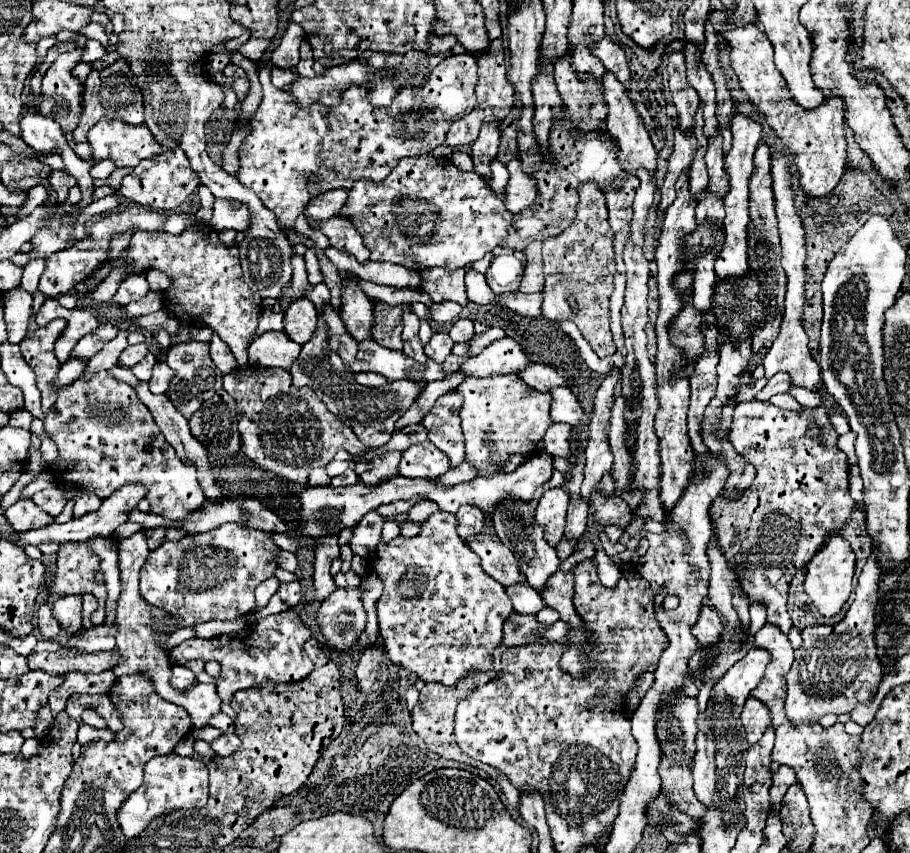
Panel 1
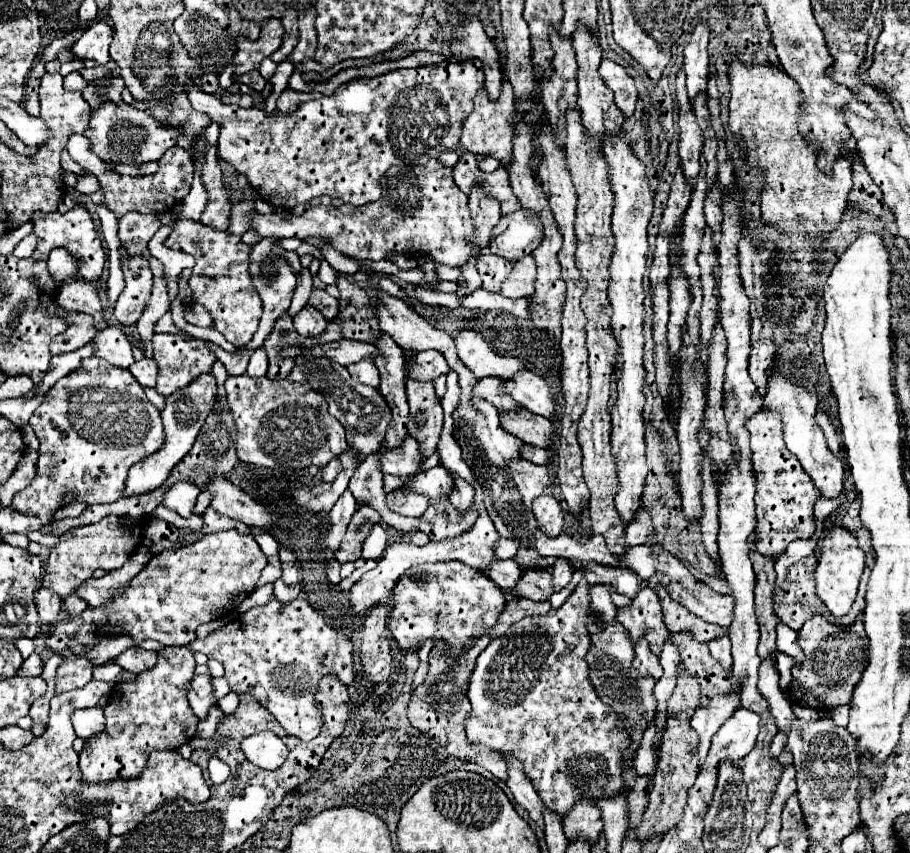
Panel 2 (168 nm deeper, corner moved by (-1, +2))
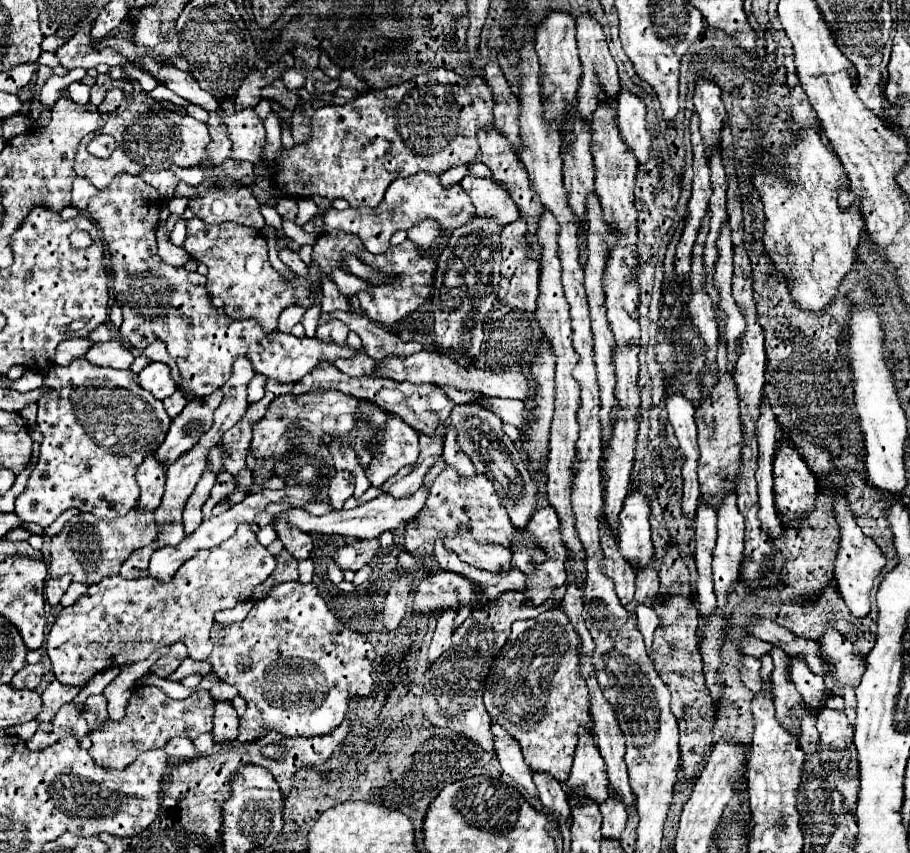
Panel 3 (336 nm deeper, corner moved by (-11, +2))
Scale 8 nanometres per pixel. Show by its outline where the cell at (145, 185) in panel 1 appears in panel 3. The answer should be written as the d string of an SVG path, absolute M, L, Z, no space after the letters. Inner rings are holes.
M117 174L111 184L105 190L99 190L97 196L93 196L87 204L87 212L91 214L91 220L99 226L103 232L103 242L107 246L107 252L111 256L111 268L113 268L113 290L115 300L119 308L123 310L123 324L119 328L121 340L129 346L149 346L155 342L155 338L163 340L169 354L175 358L183 386L181 390L189 390L195 396L207 396L213 390L221 388L229 376L233 374L233 362L243 356L253 364L253 370L273 378L281 384L299 382L317 362L335 362L337 358L349 358L357 354L355 350L349 350L349 346L333 346L327 342L319 342L317 338L295 338L291 334L283 334L279 330L265 332L255 320L233 320L223 310L217 310L211 306L211 296L207 292L207 278L199 272L187 272L185 268L175 268L165 264L157 254L157 220L163 200L155 188L145 184L139 176L131 174Z

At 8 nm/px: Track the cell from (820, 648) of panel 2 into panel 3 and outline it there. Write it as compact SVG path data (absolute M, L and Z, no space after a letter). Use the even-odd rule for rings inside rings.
M829 630L819 642L819 650L821 658L825 658L825 662L829 662L829 666L835 670L835 674L825 676L829 694L841 694L841 686L859 686L863 674L861 658L853 654L853 644L847 638L843 638L839 632Z

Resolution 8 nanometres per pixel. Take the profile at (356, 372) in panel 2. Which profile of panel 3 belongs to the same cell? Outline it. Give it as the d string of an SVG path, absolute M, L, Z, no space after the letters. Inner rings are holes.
M359 352L351 358L337 358L333 364L347 376L365 376L373 372L375 360L369 358L365 352Z

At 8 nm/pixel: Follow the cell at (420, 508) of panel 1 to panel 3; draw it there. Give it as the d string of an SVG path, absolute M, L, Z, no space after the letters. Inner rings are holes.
M421 488L421 490L417 490L417 494L413 494L409 498L401 498L401 500L385 498L381 494L373 500L369 500L369 502L353 508L353 510L333 510L333 512L327 512L323 516L311 516L301 508L291 508L291 510L287 510L287 516L289 516L291 526L297 526L305 532L341 534L341 536L351 536L351 538L357 538L357 540L371 540L371 538L377 538L381 532L397 530L397 528L403 526L403 522L409 522L411 518L415 518L419 514L419 510L425 506L427 494L429 494L427 488Z

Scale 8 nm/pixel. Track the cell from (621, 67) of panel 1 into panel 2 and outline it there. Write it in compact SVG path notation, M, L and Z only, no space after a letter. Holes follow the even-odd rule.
M609 58L601 60L599 66L599 74L603 76L603 80L607 82L607 86L613 90L615 94L615 104L621 108L621 112L625 116L631 116L635 110L635 102L637 102L637 88L635 88L635 80L625 72L623 66L615 64Z

